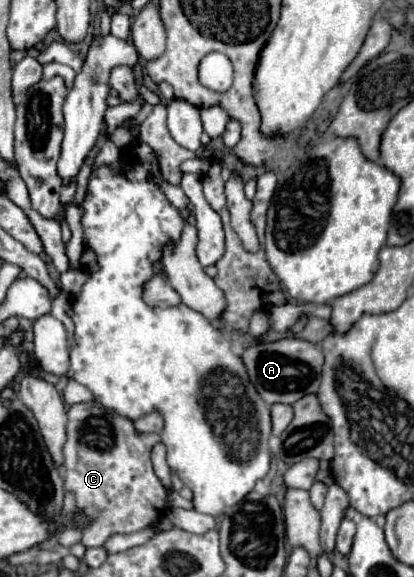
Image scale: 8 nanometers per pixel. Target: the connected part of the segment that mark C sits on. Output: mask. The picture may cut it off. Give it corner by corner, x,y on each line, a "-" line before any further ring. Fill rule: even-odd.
89,401
89,403
77,403
73,407
69,407
69,423
67,423
67,443
63,447
63,479
65,479
65,491
71,491
77,499
77,509
83,513
87,525
83,529
83,539
81,543
85,547
103,547
107,543
107,539
111,535
129,535
129,533
137,533
137,531
143,531
151,525
155,525
165,513
167,513
167,491
165,487
161,485
161,481
157,479
155,471
153,471
153,465
151,465
151,449
155,443
161,441
161,437
157,433
139,433
133,425
131,419
125,419
123,415
117,415
115,411
109,411
105,407
101,407
97,401

